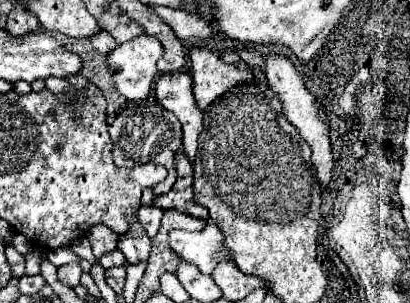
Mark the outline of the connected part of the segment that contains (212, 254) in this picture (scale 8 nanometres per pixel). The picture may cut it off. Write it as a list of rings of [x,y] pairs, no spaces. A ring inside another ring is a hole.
[[[207,223],[197,233],[171,231],[169,247],[181,259],[195,263],[205,275],[213,275],[219,263],[233,261],[233,253],[225,245],[225,235],[215,223]]]

